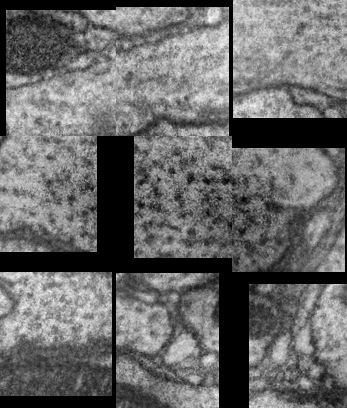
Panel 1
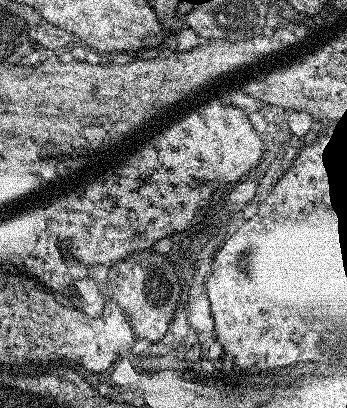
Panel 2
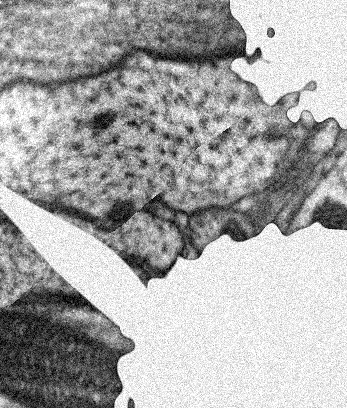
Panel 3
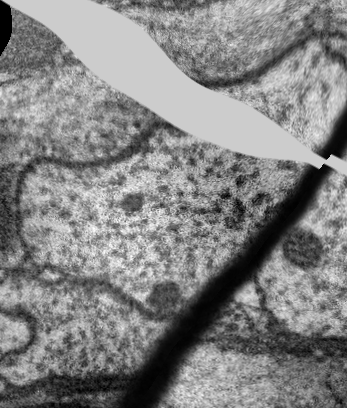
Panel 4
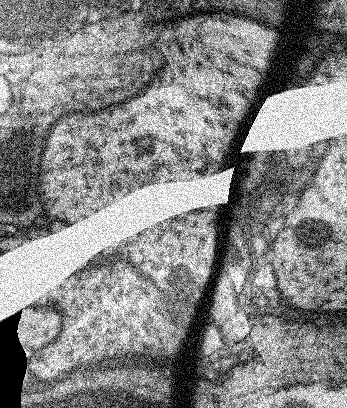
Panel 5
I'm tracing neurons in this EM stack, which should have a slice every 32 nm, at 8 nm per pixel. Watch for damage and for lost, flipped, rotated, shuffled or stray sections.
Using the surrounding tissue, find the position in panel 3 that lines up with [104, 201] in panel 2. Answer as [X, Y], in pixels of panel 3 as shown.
[162, 170]

